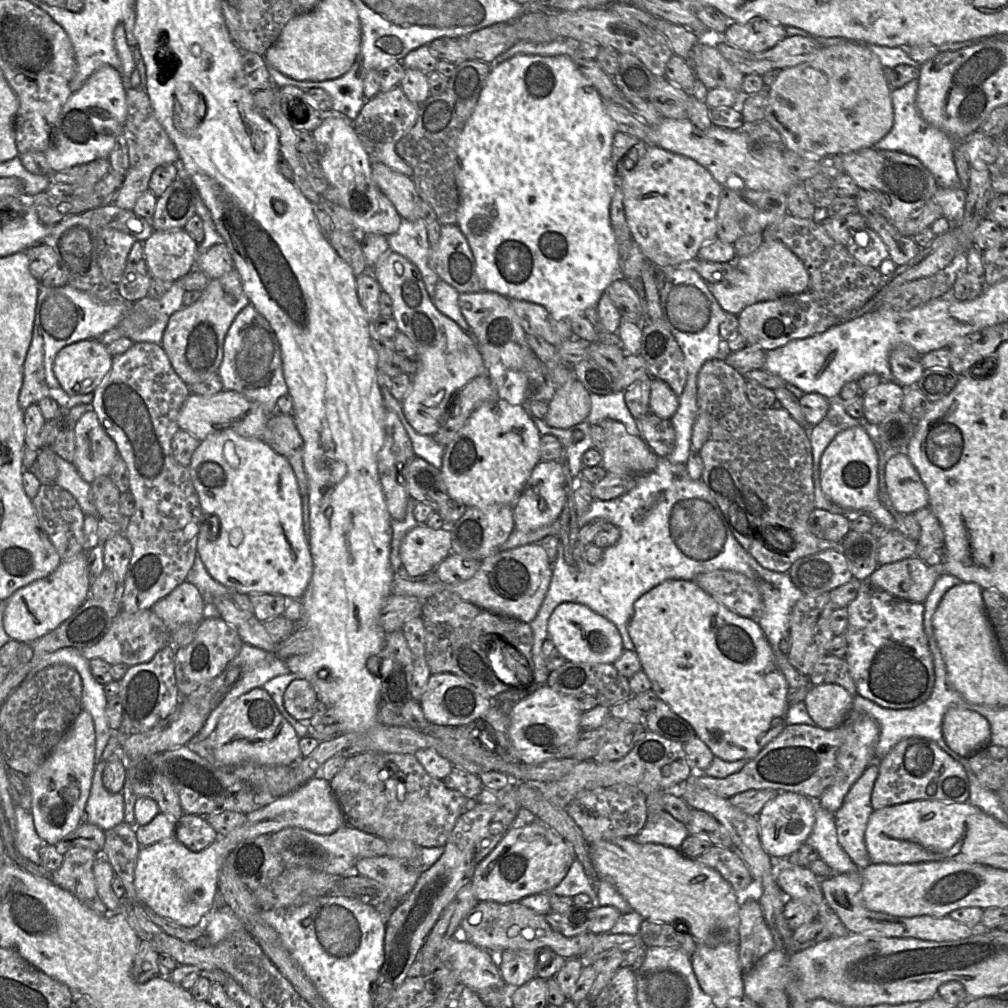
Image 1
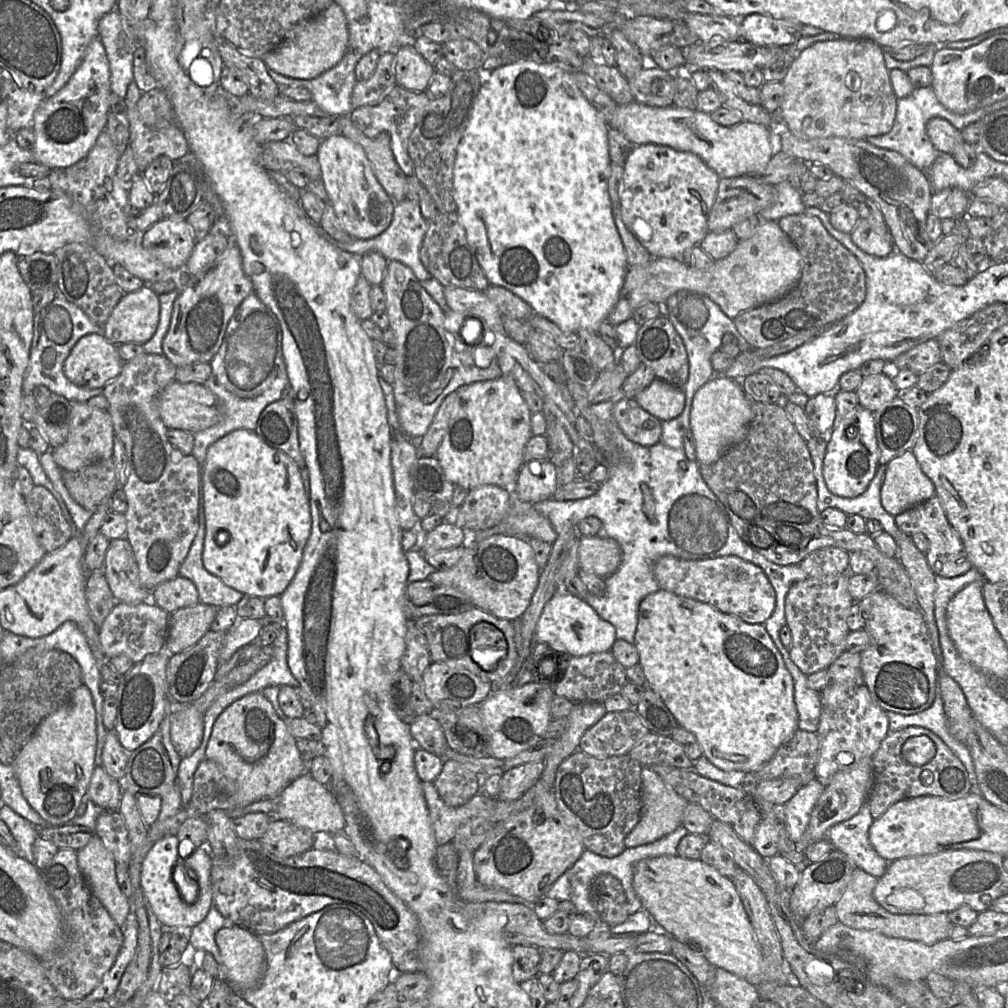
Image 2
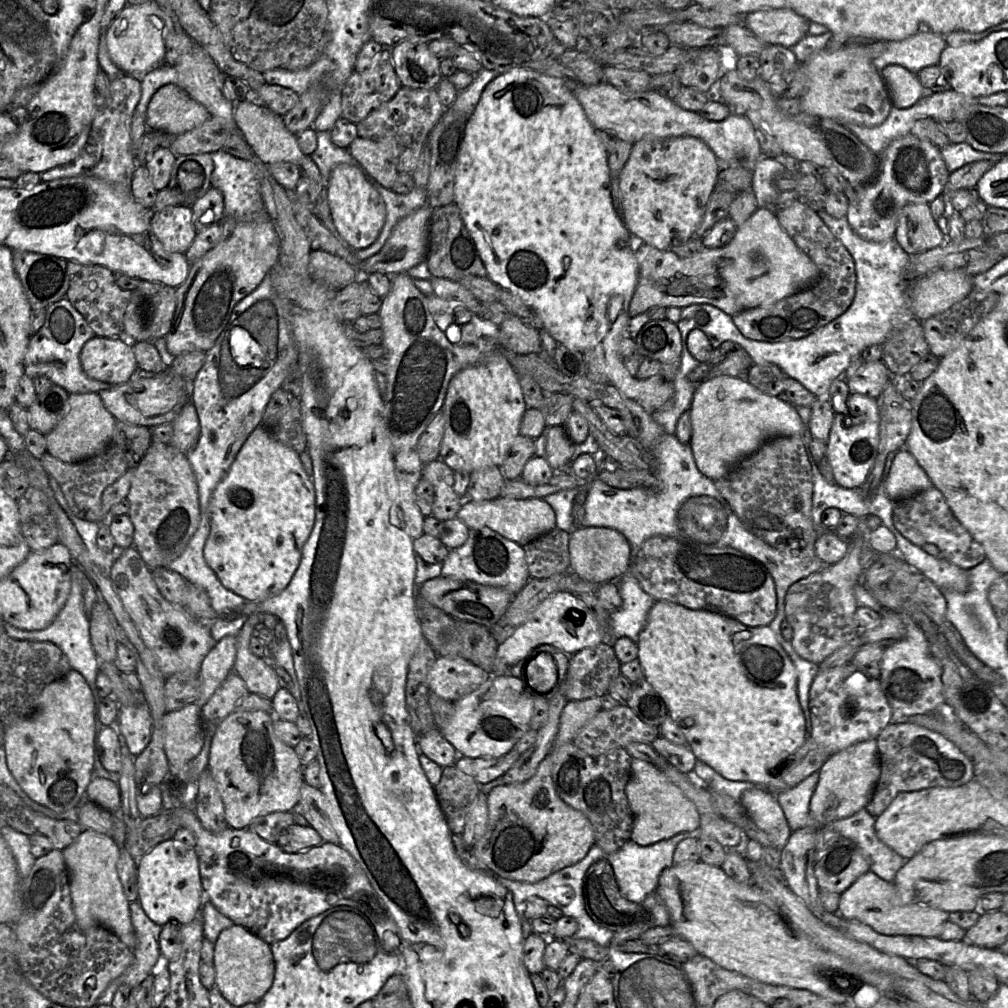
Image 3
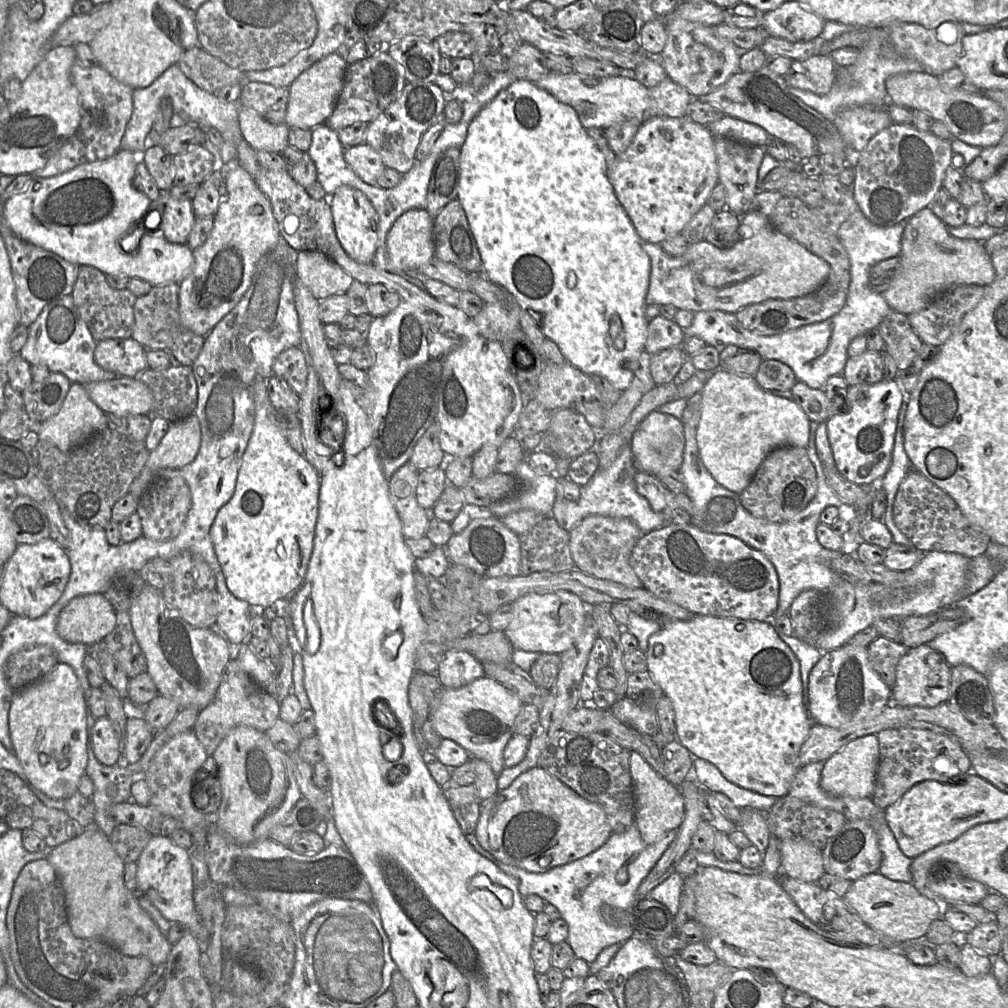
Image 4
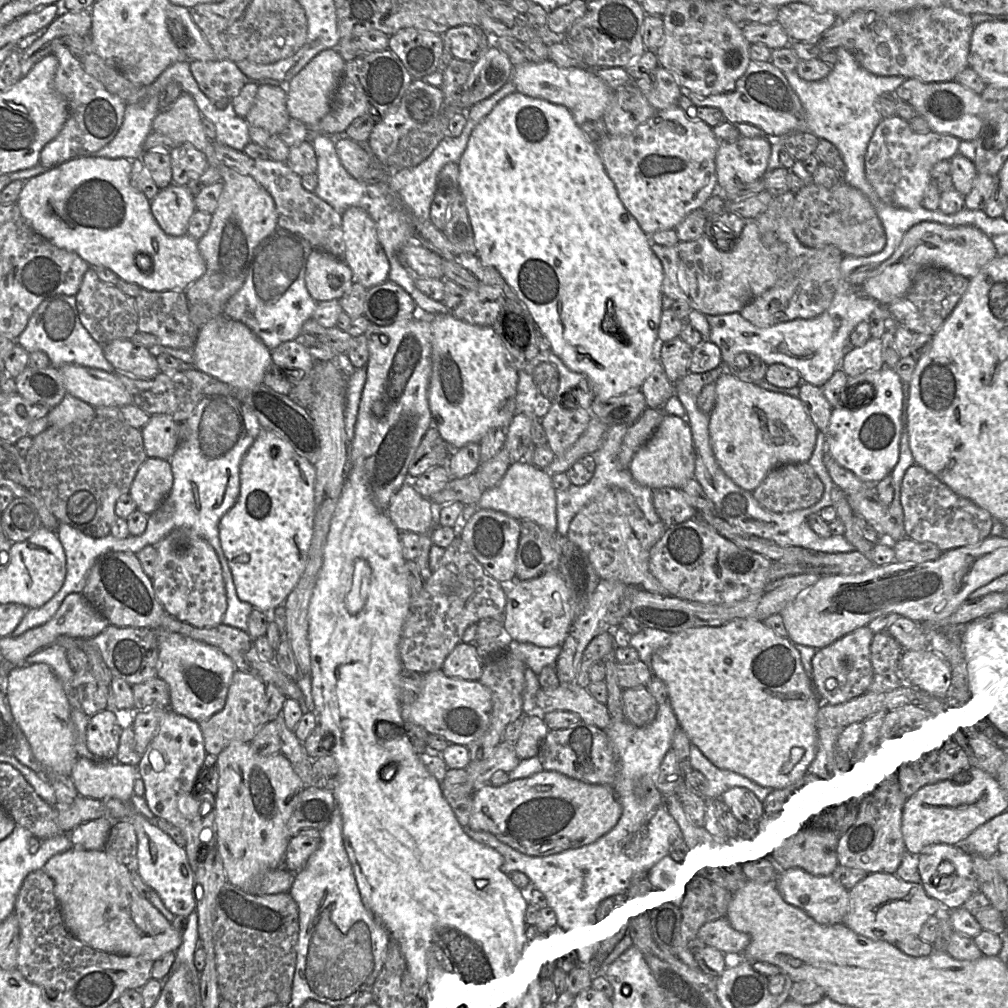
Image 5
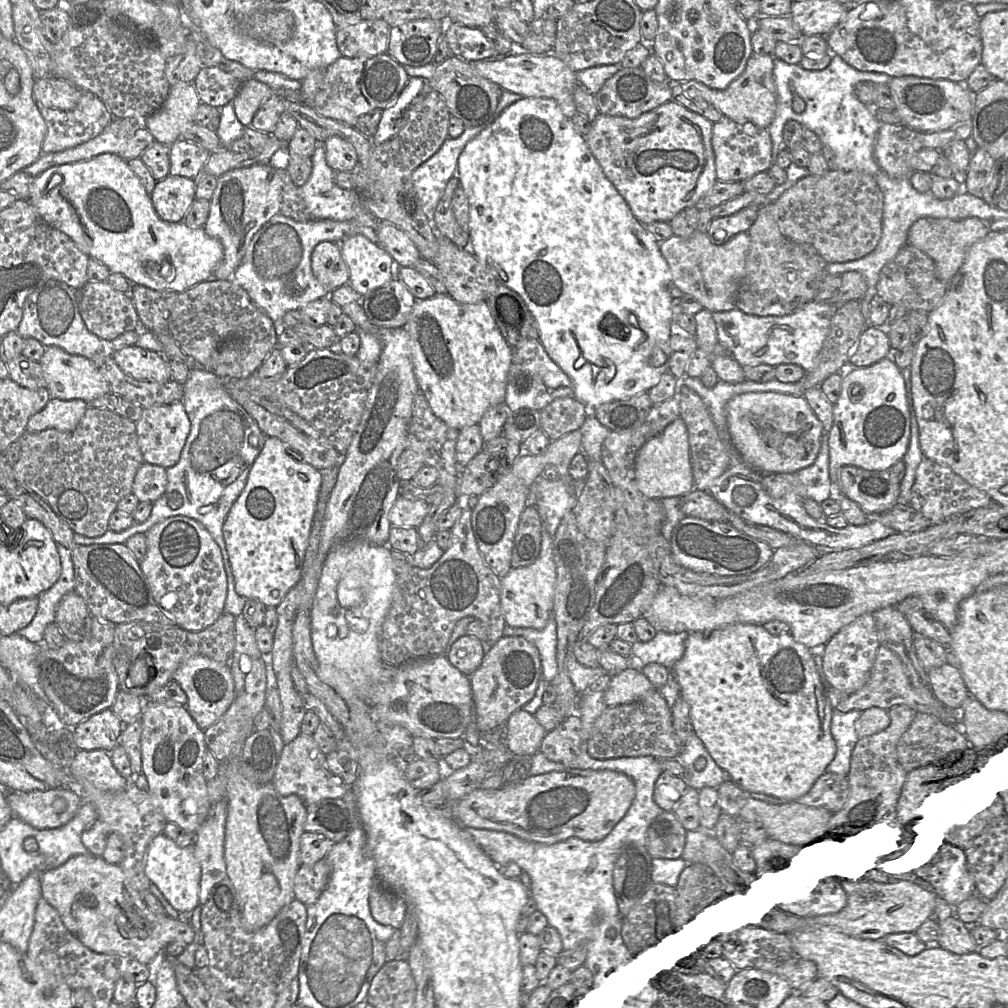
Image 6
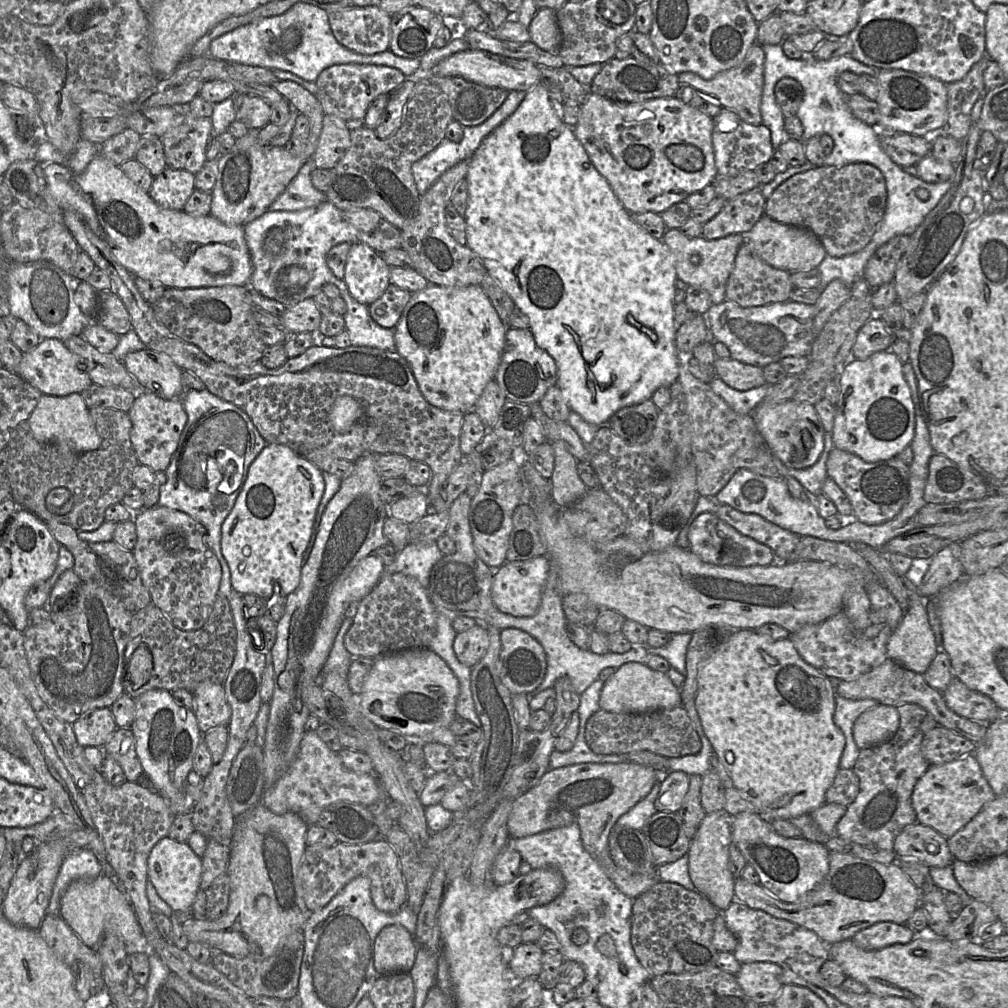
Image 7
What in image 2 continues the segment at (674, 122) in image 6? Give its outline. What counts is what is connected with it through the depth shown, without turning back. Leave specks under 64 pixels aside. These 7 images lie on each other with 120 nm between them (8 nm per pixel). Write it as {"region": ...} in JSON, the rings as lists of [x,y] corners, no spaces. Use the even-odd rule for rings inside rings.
{"region":[[[658,144],[635,145],[623,163],[621,216],[632,235],[656,258],[679,258],[709,232],[708,218],[721,177],[697,155]]]}

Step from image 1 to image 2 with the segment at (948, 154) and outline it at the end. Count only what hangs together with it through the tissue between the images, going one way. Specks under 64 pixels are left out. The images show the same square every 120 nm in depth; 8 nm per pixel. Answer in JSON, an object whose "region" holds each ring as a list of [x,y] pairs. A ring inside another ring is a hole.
{"region":[[[931,86],[915,88],[904,98],[897,99],[896,116],[892,129],[883,135],[870,136],[867,140],[871,145],[896,151],[910,161],[919,170],[927,172],[932,167],[939,151],[931,143],[926,133],[926,123],[933,117],[947,120],[954,128],[961,131],[969,124],[982,120],[992,111],[985,113],[985,109],[978,108],[967,113],[955,113],[946,109],[938,100]]]}

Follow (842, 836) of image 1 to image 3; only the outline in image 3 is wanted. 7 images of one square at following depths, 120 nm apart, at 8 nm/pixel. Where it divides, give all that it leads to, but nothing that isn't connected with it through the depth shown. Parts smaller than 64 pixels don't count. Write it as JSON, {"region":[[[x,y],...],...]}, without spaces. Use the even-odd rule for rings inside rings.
{"region":[[[865,808],[850,817],[836,820],[828,826],[841,836],[852,839],[870,862],[870,871],[892,882],[906,859],[882,842],[875,832],[875,817]]]}

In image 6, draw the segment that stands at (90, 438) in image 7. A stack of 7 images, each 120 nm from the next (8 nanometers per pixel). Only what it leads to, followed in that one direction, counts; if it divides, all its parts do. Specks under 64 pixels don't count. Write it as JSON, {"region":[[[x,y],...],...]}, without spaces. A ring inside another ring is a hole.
{"region":[[[51,398],[47,405],[30,417],[26,430],[39,432],[49,428],[73,431],[78,426],[88,407],[82,399],[61,400]]]}

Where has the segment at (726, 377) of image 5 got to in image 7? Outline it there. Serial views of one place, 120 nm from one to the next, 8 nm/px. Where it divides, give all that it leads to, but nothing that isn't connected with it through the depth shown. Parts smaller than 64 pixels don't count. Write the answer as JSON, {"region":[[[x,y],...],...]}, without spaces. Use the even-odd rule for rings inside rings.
{"region":[[[792,399],[777,404],[761,403],[753,410],[752,416],[768,447],[785,466],[804,469],[818,461],[823,451],[826,432],[814,405]]]}

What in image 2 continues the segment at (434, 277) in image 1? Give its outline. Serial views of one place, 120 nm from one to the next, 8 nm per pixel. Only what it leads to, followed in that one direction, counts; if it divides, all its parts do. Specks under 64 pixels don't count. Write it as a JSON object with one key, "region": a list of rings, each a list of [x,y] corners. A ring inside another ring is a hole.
{"region":[[[404,199],[400,202],[394,202],[392,222],[389,227],[378,236],[367,240],[352,239],[346,243],[340,243],[331,238],[329,238],[329,240],[341,251],[354,255],[362,256],[368,252],[378,252],[383,255],[387,261],[399,261],[408,266],[419,281],[424,281],[432,278],[432,275],[425,269],[420,259],[420,248],[427,230],[428,222],[421,214],[420,203]]]}

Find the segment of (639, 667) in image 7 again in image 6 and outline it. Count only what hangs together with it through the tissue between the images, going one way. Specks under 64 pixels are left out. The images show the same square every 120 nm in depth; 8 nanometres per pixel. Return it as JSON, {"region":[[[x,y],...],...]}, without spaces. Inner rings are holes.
{"region":[[[626,669],[614,676],[605,692],[609,707],[628,704],[655,689],[642,669]]]}

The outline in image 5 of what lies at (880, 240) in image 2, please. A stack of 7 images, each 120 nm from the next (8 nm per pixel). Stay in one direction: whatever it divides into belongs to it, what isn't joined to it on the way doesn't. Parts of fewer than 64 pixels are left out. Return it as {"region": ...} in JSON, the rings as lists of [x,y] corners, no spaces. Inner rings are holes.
{"region":[[[882,118],[869,141],[865,154],[865,175],[878,197],[886,204],[903,208],[920,206],[924,192],[932,180],[930,170],[941,160],[958,153],[960,139],[935,131],[914,131],[903,118]]]}

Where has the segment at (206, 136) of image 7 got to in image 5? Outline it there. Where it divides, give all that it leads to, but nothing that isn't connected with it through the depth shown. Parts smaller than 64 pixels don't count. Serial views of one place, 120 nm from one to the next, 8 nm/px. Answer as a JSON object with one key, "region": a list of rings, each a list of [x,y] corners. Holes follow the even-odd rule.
{"region":[[[184,143],[170,151],[172,166],[172,183],[186,186],[190,181],[199,178],[209,167],[203,152],[191,143]]]}

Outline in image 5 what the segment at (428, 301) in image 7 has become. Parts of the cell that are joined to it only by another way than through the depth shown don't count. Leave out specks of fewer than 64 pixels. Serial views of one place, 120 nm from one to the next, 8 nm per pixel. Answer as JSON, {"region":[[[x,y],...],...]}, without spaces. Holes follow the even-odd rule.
{"region":[[[449,310],[445,314],[419,312],[415,318],[425,321],[430,329],[431,372],[428,386],[428,404],[433,425],[442,440],[452,450],[469,443],[480,443],[492,428],[507,428],[516,414],[518,374],[510,363],[506,349],[493,327],[469,324],[456,318]]]}

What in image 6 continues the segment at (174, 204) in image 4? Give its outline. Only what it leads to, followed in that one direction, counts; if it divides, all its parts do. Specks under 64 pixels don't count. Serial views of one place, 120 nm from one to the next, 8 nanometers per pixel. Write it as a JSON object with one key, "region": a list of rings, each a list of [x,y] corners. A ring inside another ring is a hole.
{"region":[[[169,174],[164,179],[156,182],[150,198],[156,213],[163,221],[182,222],[195,199],[195,193],[196,180]]]}

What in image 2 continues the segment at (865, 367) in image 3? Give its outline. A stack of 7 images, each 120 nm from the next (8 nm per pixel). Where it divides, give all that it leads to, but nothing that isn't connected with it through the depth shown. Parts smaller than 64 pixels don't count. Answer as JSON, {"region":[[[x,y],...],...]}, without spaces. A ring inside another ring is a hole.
{"region":[[[885,373],[865,376],[856,389],[858,404],[875,412],[900,395],[893,380]]]}

